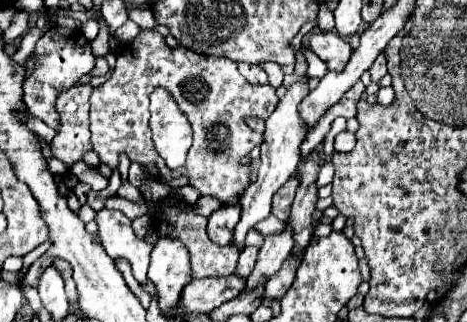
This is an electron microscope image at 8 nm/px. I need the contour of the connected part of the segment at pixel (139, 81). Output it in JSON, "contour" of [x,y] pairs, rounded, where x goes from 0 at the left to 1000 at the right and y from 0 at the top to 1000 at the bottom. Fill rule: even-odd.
{"contour":[[[300,93],[296,118],[274,137],[274,149],[261,149],[257,168],[248,168],[248,205],[236,230],[236,242],[214,261],[210,273],[197,280],[193,298],[193,410],[197,410],[197,453],[201,472],[210,478],[214,503],[236,516],[240,528],[253,522],[253,497],[261,478],[270,478],[283,503],[296,503],[300,516],[321,516],[334,509],[343,547],[351,553],[351,571],[373,553],[403,553],[407,578],[428,590],[433,609],[454,609],[471,621],[475,634],[501,640],[510,634],[518,596],[535,578],[535,516],[518,509],[518,497],[535,478],[544,453],[561,441],[561,422],[540,410],[527,385],[527,366],[552,360],[552,366],[574,366],[582,342],[595,323],[591,280],[570,261],[570,267],[544,267],[527,255],[527,242],[510,224],[505,193],[471,174],[441,174],[441,168],[420,168],[411,155],[394,155],[390,143],[364,149],[351,124],[347,106],[330,93]],[[330,273],[355,273],[368,304],[377,311],[381,335],[398,354],[411,404],[415,404],[415,435],[403,466],[398,509],[381,528],[360,528],[351,497],[338,484],[325,447],[325,416],[317,398],[317,304]]]}

